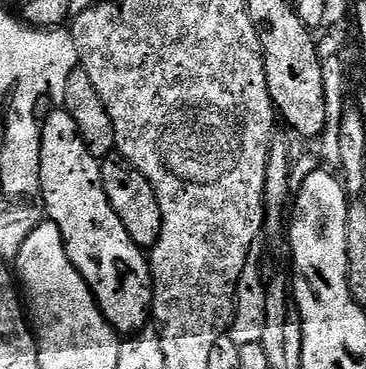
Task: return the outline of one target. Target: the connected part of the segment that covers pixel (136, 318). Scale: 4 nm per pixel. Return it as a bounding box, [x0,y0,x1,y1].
[40,110,152,334]

